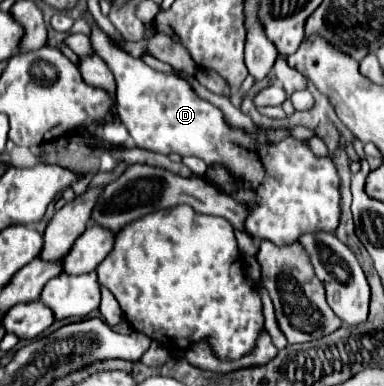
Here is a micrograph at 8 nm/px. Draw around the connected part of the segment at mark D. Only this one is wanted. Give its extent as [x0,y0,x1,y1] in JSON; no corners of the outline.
[87,16,339,244]

